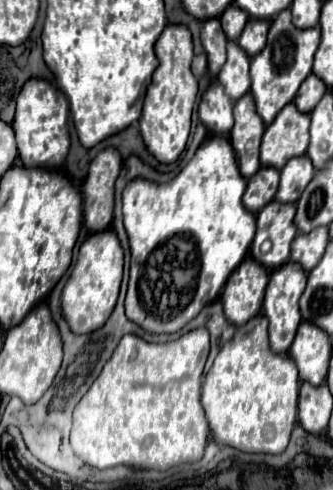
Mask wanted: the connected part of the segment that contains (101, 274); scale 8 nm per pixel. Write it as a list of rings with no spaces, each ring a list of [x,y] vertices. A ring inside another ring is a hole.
[[[105,229],[101,233],[89,235],[81,245],[77,263],[69,275],[69,281],[61,297],[63,317],[69,321],[73,333],[91,333],[93,329],[99,329],[107,321],[109,313],[117,303],[121,277],[123,277],[123,249],[119,245],[115,231]]]

